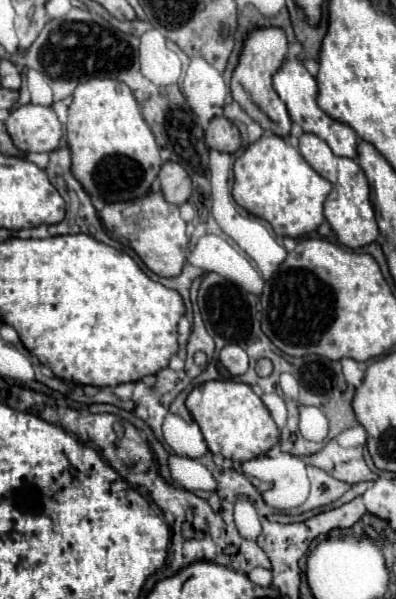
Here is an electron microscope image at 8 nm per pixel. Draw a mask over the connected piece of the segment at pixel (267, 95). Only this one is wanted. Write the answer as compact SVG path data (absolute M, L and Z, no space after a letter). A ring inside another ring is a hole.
M268 27L268 29L256 29L250 33L244 51L240 55L240 63L234 69L230 87L232 87L232 97L234 101L256 121L260 123L260 127L264 131L270 131L274 135L280 135L282 139L290 137L290 129L292 129L292 121L290 115L286 111L286 105L280 101L280 97L274 91L272 85L272 77L276 71L280 71L280 67L284 65L288 55L288 41L282 29L276 27Z

